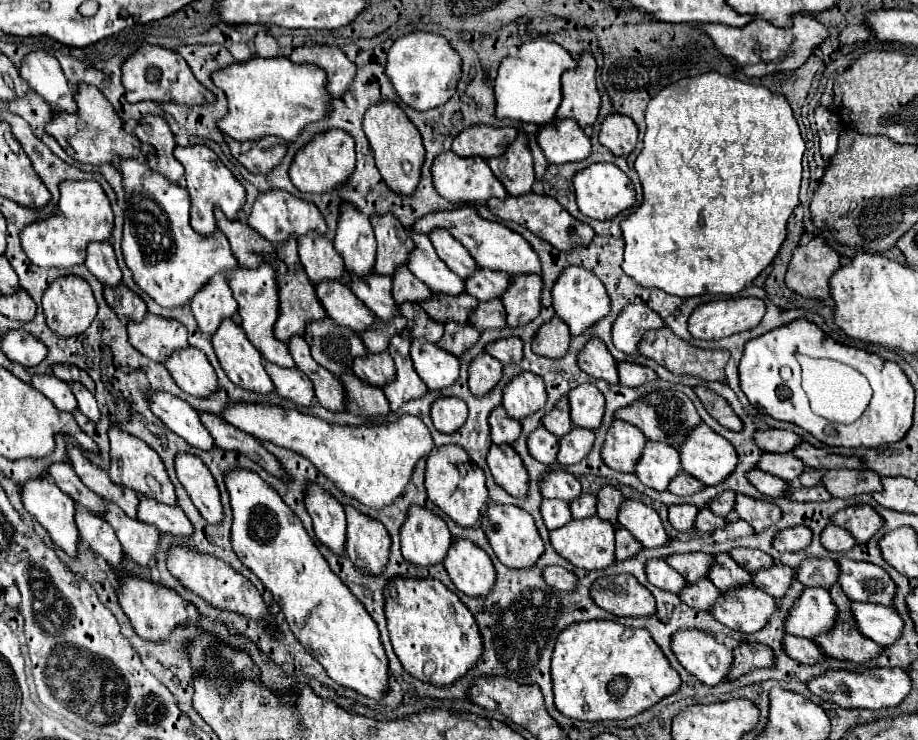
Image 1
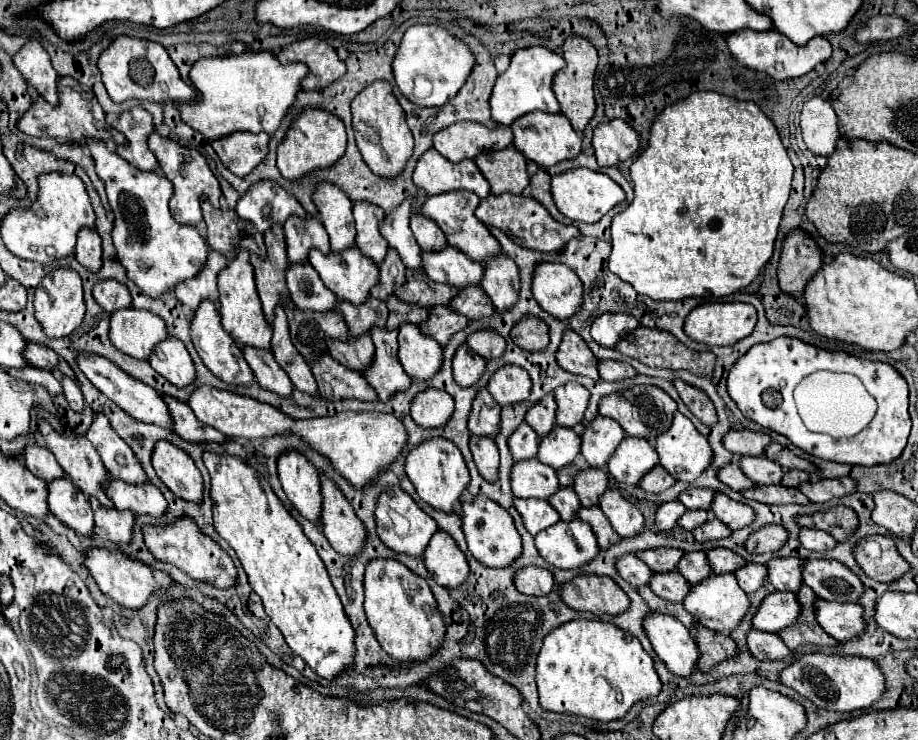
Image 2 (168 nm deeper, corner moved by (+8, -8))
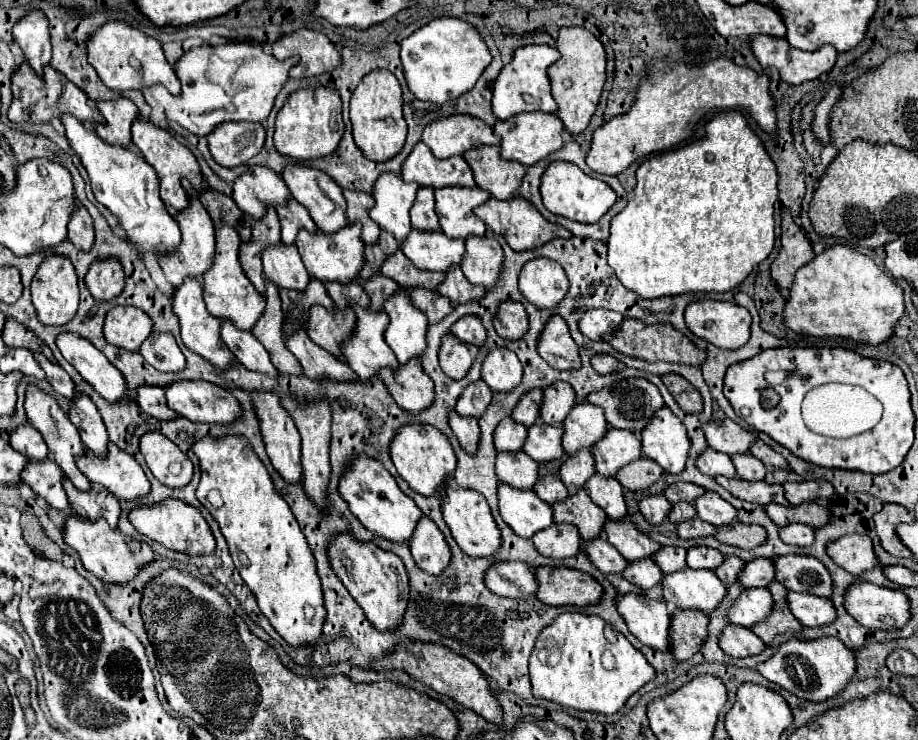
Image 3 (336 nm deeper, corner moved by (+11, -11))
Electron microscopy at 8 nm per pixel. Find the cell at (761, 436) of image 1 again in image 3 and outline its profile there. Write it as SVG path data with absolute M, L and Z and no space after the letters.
M724 419L722 423L716 423L716 421L706 423L704 425L704 435L706 435L706 441L712 449L716 449L720 453L726 453L726 455L748 453L752 441L756 441L754 433L742 429L732 419Z

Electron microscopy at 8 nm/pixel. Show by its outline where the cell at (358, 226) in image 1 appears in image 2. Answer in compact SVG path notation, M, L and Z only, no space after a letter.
M319 184L319 190L315 190L315 206L319 208L319 220L325 226L331 250L343 252L347 248L355 246L355 222L351 212L351 200L343 190L331 186L331 184Z

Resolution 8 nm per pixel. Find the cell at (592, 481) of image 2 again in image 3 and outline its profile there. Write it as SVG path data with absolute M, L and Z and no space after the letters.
M582 449L574 455L570 455L562 467L560 467L560 479L566 485L568 493L576 493L578 489L584 487L588 477L594 473L594 457L590 449Z

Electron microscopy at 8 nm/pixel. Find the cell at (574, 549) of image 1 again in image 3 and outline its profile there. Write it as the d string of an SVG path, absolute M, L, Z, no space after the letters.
M554 523L548 529L542 529L532 537L536 549L550 559L566 559L574 557L580 547L580 535L578 529L570 523Z

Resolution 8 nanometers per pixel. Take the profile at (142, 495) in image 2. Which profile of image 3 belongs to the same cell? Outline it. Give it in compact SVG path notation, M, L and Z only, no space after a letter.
M108 443L104 457L90 451L78 455L76 465L92 483L106 485L106 489L118 499L136 499L150 491L150 481L136 459L114 443Z

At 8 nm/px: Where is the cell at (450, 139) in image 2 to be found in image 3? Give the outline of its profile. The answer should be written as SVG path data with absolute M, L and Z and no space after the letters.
M450 115L428 123L426 129L422 131L422 143L426 143L438 159L448 159L452 155L464 155L468 149L474 149L474 147L500 145L500 137L496 137L492 133L492 127L482 119L476 119L472 115Z

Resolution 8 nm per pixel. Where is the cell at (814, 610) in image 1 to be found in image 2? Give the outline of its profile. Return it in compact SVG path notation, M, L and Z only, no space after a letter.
M771 592L763 602L753 618L753 628L763 632L779 634L785 628L791 628L799 622L801 606L793 592Z

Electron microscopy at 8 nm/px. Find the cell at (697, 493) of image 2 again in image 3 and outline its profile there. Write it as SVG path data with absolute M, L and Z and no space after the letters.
M684 481L666 485L666 489L664 489L664 495L670 503L678 503L678 501L692 503L696 497L700 497L700 493L704 493L704 489L700 485L692 485L692 483L684 483Z

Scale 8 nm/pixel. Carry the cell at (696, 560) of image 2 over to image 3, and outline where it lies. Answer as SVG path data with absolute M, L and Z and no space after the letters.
M660 547L652 555L652 561L662 569L662 573L674 573L676 569L684 567L684 557L686 549L682 547Z

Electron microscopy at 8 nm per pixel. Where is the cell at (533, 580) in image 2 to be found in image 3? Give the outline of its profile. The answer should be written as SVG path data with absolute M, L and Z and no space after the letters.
M520 561L492 563L484 573L484 583L492 593L512 599L526 599L536 591L534 571Z

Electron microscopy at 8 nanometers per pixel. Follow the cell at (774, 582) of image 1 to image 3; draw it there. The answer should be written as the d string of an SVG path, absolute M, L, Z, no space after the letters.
M724 555L724 561L720 565L720 569L714 569L714 573L718 575L718 579L724 583L724 585L732 585L736 583L736 573L744 567L744 561L740 561L738 557L734 555Z

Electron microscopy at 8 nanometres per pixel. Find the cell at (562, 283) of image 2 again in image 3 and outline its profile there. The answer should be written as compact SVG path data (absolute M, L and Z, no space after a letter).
M536 257L522 267L518 289L526 301L538 309L548 309L564 299L564 293L568 293L568 279L556 261L548 257Z

